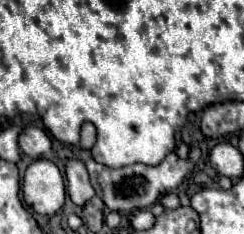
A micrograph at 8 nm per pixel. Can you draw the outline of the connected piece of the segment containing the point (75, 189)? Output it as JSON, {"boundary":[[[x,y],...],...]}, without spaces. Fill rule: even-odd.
{"boundary":[[[67,159],[65,175],[67,175],[67,183],[69,183],[67,187],[69,187],[71,200],[82,207],[89,197],[95,195],[91,183],[89,183],[89,173],[85,169],[85,163],[81,159]]]}

